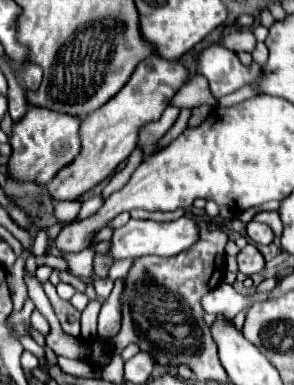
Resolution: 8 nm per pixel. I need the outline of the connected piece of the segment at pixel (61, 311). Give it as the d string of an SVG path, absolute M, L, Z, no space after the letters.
M44 281L42 287L44 287L44 291L46 291L46 295L54 307L54 313L62 325L62 331L72 335L72 337L78 337L80 335L80 313L68 301L62 301L56 295L56 287L50 281Z

